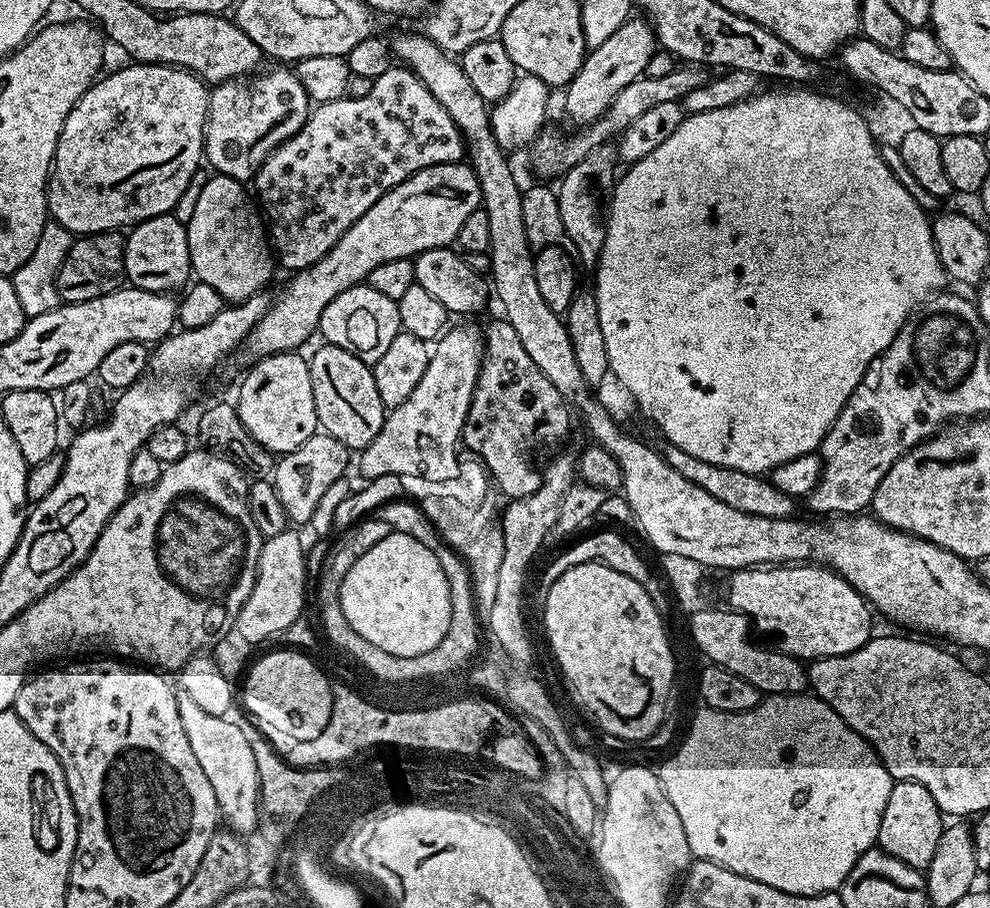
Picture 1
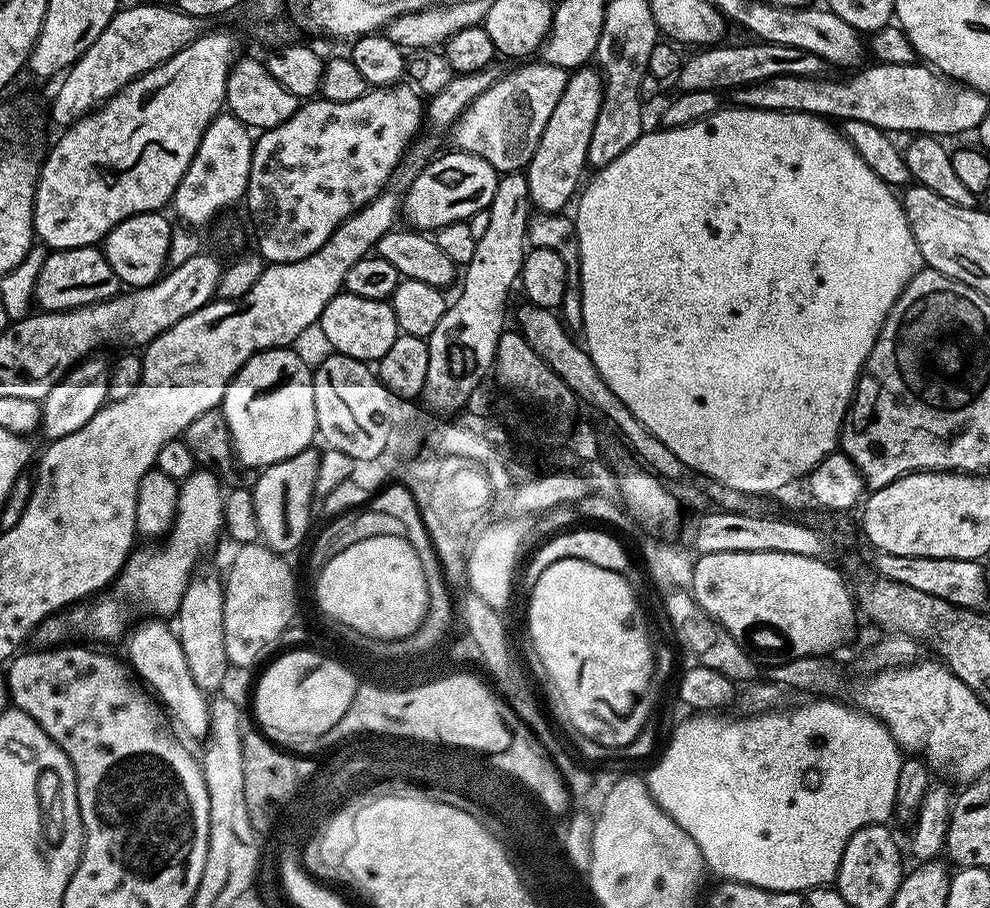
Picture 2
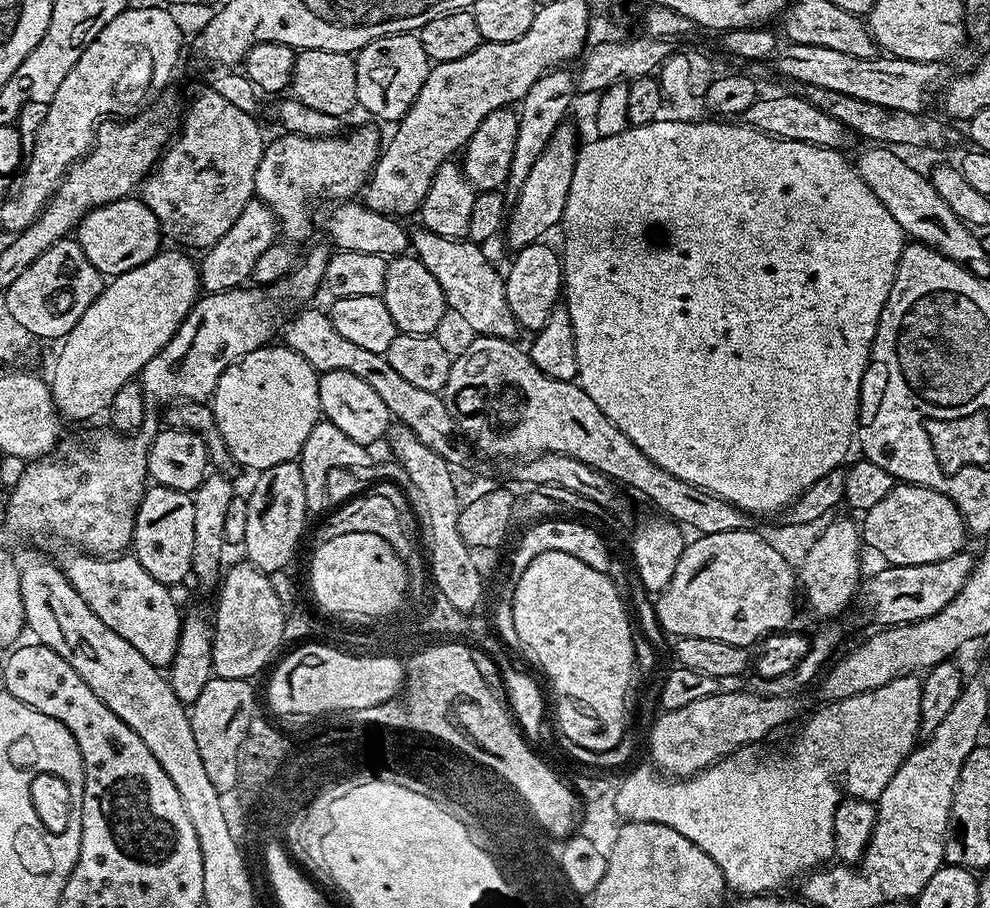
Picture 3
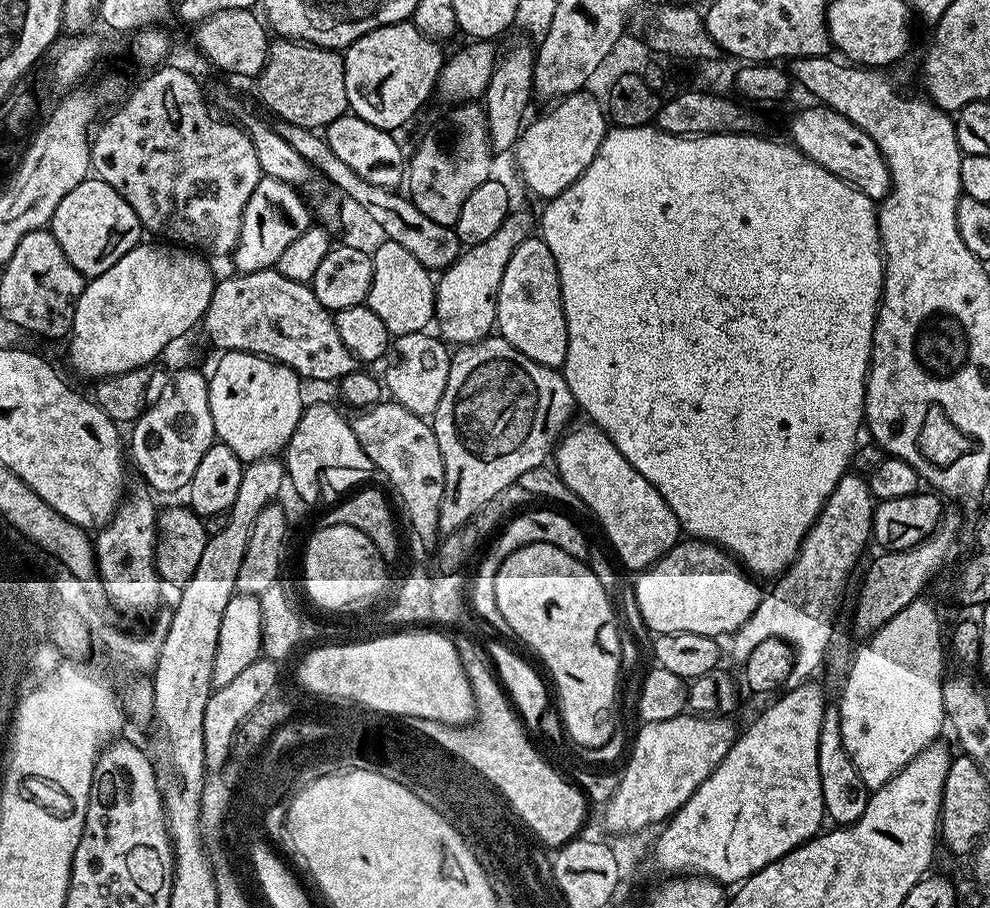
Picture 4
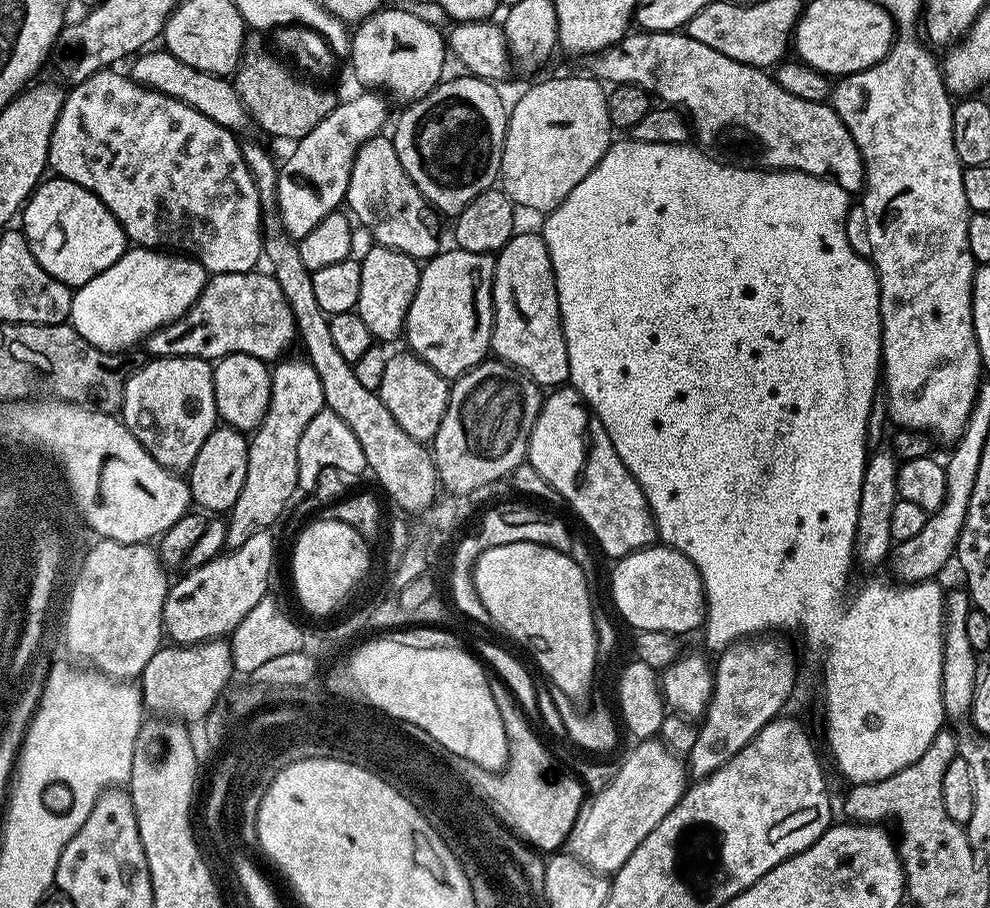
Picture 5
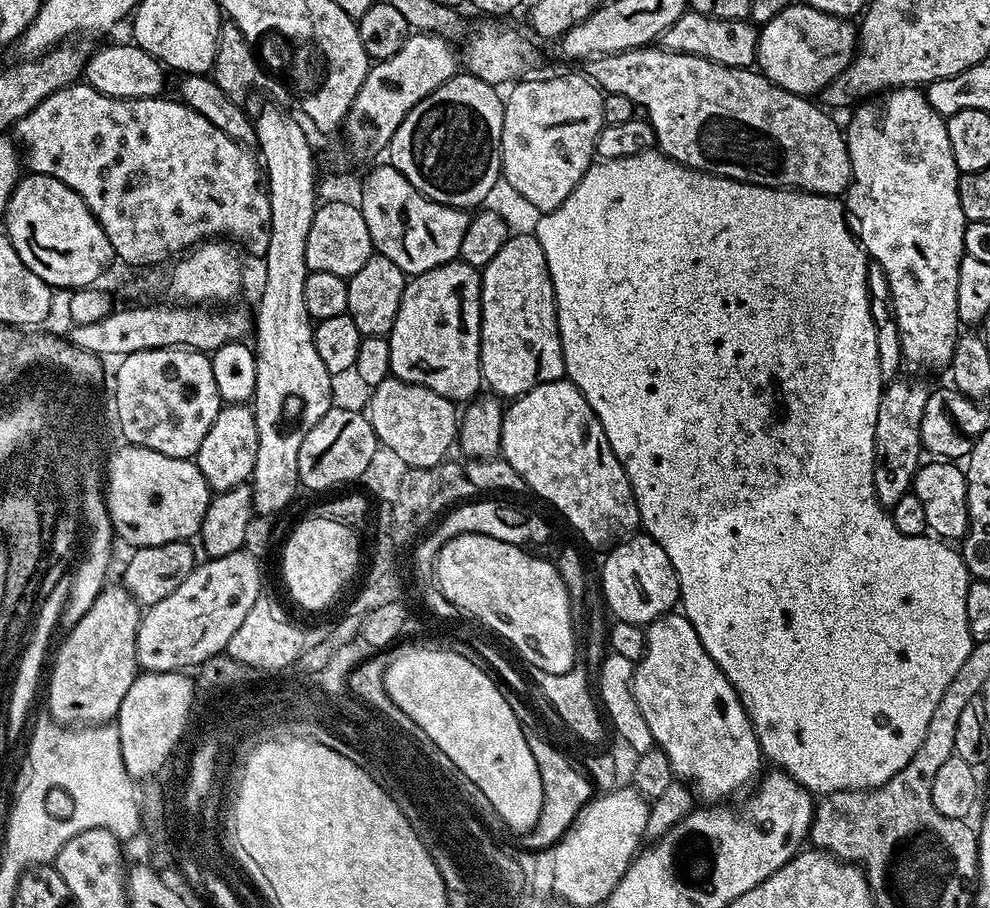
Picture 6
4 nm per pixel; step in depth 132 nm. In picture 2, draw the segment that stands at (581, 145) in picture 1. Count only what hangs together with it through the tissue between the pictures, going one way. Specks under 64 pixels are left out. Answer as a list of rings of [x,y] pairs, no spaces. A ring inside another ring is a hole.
[[[721,42],[715,46],[696,50],[692,57],[680,68],[680,92],[690,90],[710,90],[716,92],[720,88],[735,90],[747,88],[749,84],[757,84],[766,78],[778,78],[782,74],[798,74],[799,76],[819,76],[825,71],[826,64],[818,54],[810,54],[806,50],[798,50],[794,46],[781,44],[728,44]]]

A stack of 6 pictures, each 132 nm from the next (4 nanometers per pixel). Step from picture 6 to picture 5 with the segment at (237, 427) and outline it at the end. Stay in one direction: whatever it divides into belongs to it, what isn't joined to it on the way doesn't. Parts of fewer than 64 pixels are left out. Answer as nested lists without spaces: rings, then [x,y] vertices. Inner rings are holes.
[[[217,426],[210,438],[202,442],[198,458],[194,458],[191,468],[186,472],[192,503],[197,509],[208,514],[231,512],[234,502],[238,502],[238,494],[242,494],[242,482],[246,482],[248,442],[249,437],[245,433],[227,426]]]

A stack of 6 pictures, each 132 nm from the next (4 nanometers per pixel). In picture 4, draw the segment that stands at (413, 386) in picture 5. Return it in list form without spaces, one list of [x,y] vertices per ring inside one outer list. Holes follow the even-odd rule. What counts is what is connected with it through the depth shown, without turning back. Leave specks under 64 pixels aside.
[[[431,331],[402,334],[390,344],[390,355],[383,365],[382,384],[395,403],[406,406],[414,414],[428,418],[442,402],[442,390],[446,390],[446,378],[450,378],[452,352],[449,345],[439,335]],[[392,356],[392,357],[391,357]],[[388,364],[388,365],[387,365]]]

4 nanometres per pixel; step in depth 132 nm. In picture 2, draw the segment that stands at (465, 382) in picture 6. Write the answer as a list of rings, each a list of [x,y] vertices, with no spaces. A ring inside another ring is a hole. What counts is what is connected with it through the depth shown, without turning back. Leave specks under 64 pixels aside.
[[[581,66],[569,75],[566,90],[562,90],[562,98],[558,98],[558,106],[554,106],[554,114],[550,114],[538,150],[534,150],[534,158],[530,158],[526,169],[536,212],[564,212],[581,191],[580,175],[588,164],[590,134],[594,134],[594,122],[598,122],[603,97],[604,78],[595,67]]]

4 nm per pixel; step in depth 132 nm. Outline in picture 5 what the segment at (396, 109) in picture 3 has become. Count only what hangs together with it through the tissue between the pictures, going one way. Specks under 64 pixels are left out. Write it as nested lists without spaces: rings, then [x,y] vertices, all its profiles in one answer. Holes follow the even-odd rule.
[[[402,6],[381,7],[373,16],[359,21],[355,28],[350,36],[352,72],[364,83],[365,89],[383,90],[389,97],[411,102],[422,99],[445,75],[445,33],[437,25],[414,18]]]

